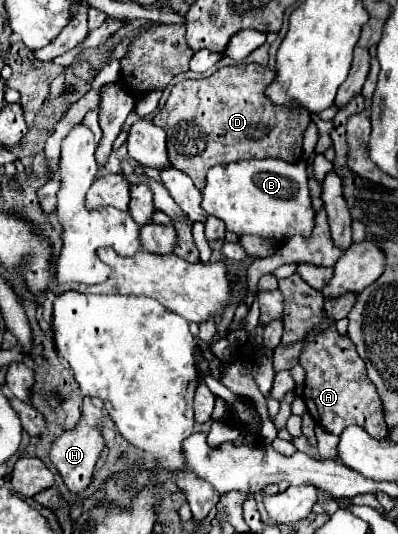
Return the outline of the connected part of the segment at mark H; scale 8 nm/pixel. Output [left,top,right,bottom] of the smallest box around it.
[49,398,105,494]

